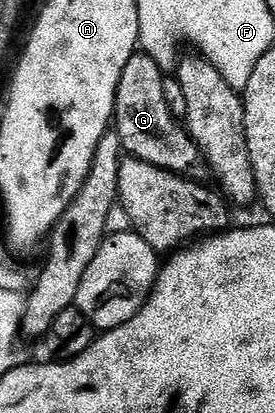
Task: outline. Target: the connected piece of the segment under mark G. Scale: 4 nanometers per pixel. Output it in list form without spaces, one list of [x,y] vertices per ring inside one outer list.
[[[136,54],[129,58],[129,62],[125,62],[125,70],[121,70],[121,78],[117,82],[115,91],[113,131],[122,142],[124,153],[128,157],[141,162],[149,162],[149,166],[157,166],[166,172],[191,174],[191,171],[197,166],[200,167],[201,164],[199,148],[192,142],[186,127],[172,116],[169,106],[165,106],[164,79],[164,69],[159,68],[157,62],[153,62],[153,58],[149,58],[145,54]]]

